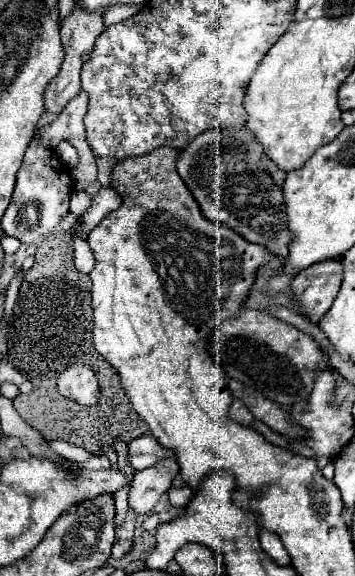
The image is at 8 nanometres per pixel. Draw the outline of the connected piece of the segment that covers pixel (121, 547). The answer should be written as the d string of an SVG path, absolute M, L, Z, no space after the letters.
M125 539L125 541L117 541L117 543L113 545L111 557L113 557L113 559L121 559L121 557L125 557L125 555L127 555L131 549L133 549L133 541L131 541L131 539Z

